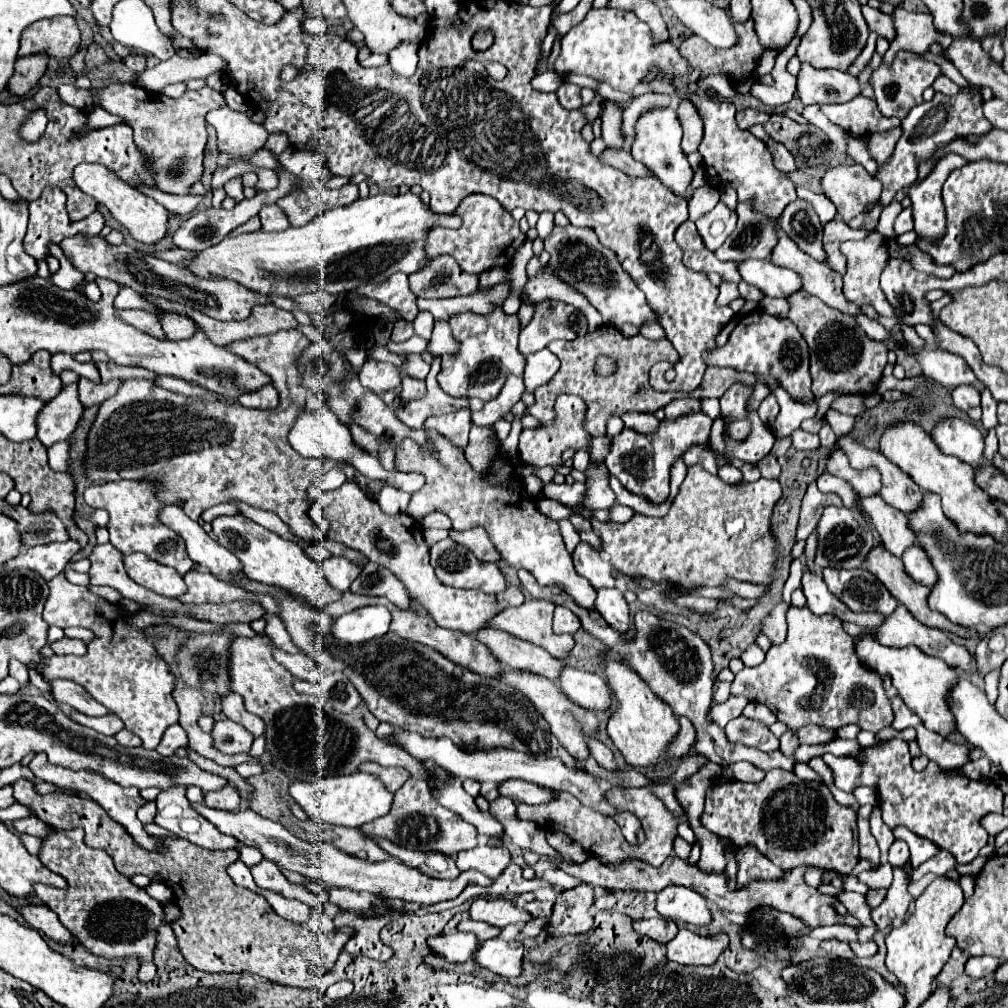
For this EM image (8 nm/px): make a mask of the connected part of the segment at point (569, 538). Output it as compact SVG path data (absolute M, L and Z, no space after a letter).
M564 518L564 520L558 520L558 524L560 524L560 534L564 536L566 548L572 552L572 550L574 550L574 546L576 546L576 542L580 542L580 536L578 536L576 528L572 526L572 522L570 522L568 518Z

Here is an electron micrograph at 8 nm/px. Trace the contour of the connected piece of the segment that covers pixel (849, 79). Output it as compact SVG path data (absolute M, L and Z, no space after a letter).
M802 64L796 80L796 94L804 104L842 104L860 94L858 80L840 70L818 70Z

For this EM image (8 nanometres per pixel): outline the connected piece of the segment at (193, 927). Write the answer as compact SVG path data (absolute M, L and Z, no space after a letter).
M28 778L16 780L12 784L14 798L20 804L32 808L48 826L56 830L82 828L84 844L104 850L114 860L118 872L124 876L162 876L162 882L174 892L176 904L184 914L180 922L172 924L178 946L188 964L198 970L250 972L264 976L276 984L312 988L318 984L318 978L334 966L340 950L350 940L348 934L314 934L308 930L308 926L284 920L274 912L268 914L270 904L264 896L236 886L226 874L226 866L238 860L236 848L206 850L184 838L158 838L162 844L166 844L166 850L146 852L94 800L68 796L64 792L40 796L34 786L36 784Z

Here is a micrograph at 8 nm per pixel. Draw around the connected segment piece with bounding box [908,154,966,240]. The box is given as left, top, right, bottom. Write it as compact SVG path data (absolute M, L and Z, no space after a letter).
M948 154L930 172L924 182L908 188L908 196L912 200L912 216L914 216L914 232L922 240L938 240L944 236L946 214L942 204L942 184L954 168L960 168L966 160L958 154Z

